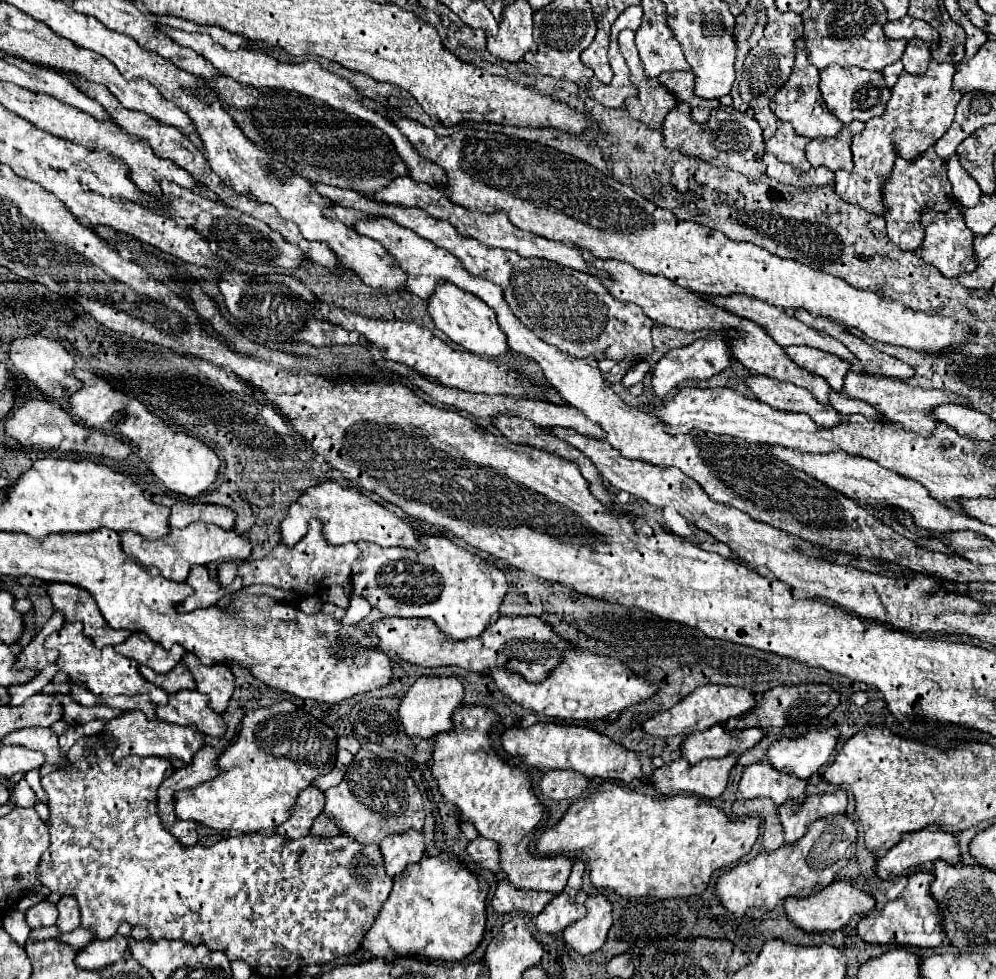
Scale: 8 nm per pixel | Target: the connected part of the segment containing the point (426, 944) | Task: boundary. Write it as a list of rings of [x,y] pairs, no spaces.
[[[447,854],[447,860],[443,860],[441,856],[423,856],[417,864],[411,864],[401,874],[397,874],[393,882],[395,884],[389,898],[385,900],[375,924],[371,926],[371,930],[367,932],[361,944],[365,950],[373,952],[375,958],[389,962],[393,960],[393,956],[401,958],[401,956],[425,952],[429,958],[457,962],[469,956],[479,946],[487,922],[485,900],[487,900],[489,884],[485,878],[475,876],[457,858],[451,858]]]

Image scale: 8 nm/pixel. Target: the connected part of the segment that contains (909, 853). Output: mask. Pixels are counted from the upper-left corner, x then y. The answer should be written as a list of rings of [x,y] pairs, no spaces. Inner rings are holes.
[[[923,828],[919,832],[903,834],[899,846],[893,846],[877,862],[879,878],[893,878],[909,866],[945,860],[947,864],[957,866],[961,858],[959,840],[955,834],[949,834],[939,828]]]

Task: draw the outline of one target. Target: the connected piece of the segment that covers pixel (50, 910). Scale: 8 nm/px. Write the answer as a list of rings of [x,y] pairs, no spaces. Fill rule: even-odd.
[[[41,900],[39,904],[31,906],[25,912],[25,920],[29,928],[41,928],[41,926],[53,926],[57,920],[57,908],[49,900]]]

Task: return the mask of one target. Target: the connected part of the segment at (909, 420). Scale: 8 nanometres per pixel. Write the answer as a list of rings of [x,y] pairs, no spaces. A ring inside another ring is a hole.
[[[849,372],[845,378],[845,388],[843,392],[849,398],[861,398],[865,402],[869,402],[871,406],[875,406],[875,410],[893,420],[903,424],[903,428],[909,428],[921,436],[931,436],[931,430],[935,430],[935,426],[939,424],[939,420],[931,414],[936,406],[941,404],[967,404],[965,398],[959,398],[959,394],[951,394],[951,392],[943,392],[938,389],[915,388],[909,386],[901,380],[891,380],[891,378],[877,378],[865,372]]]

